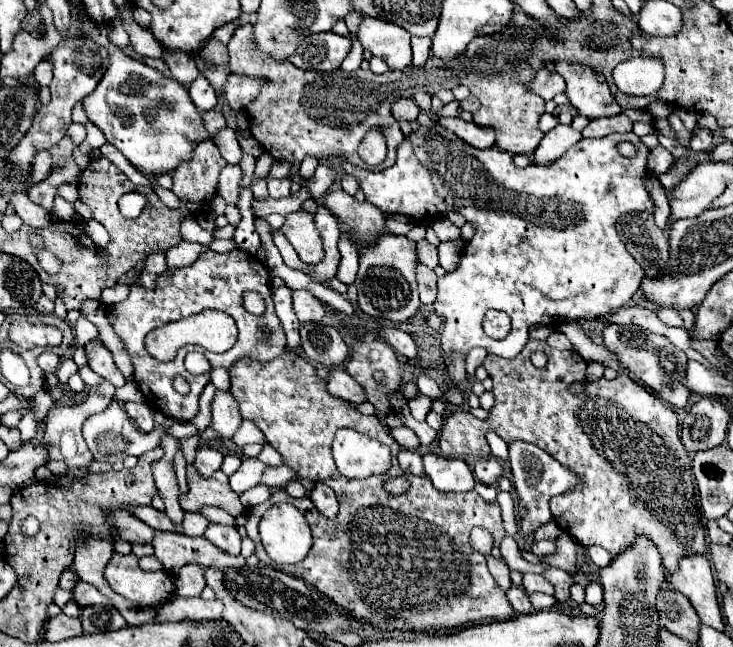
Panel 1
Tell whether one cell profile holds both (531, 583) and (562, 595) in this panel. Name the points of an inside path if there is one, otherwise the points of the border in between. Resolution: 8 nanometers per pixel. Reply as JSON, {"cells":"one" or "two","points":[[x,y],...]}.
{"cells":"two","points":[[543,575],[554,586],[553,595]]}

